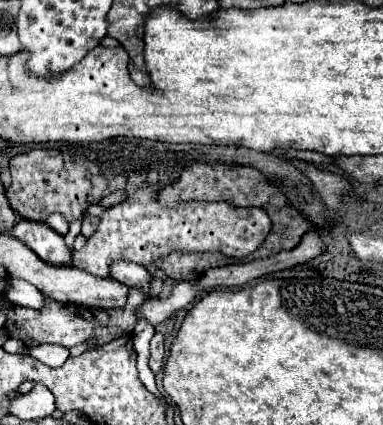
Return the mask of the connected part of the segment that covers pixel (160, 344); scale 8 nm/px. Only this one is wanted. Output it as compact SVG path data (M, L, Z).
M156 333L150 341L150 369L154 373L158 373L162 369L162 361L164 361L164 336L162 333Z

